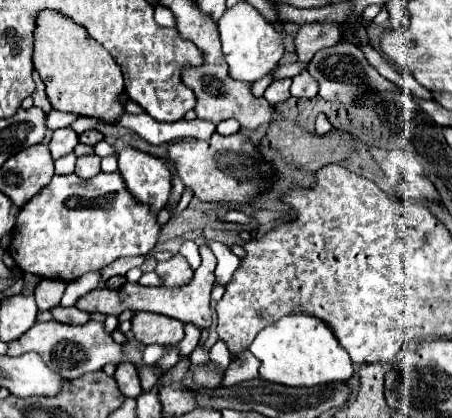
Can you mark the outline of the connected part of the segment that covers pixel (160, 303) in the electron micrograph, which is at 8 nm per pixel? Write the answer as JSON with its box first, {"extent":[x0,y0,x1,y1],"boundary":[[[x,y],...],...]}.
{"extent":[75,245,215,329],"boundary":[[[201,245],[199,253],[202,259],[201,267],[194,271],[191,285],[185,285],[183,289],[167,289],[167,287],[141,287],[139,283],[125,283],[121,289],[107,289],[97,287],[91,293],[77,299],[75,307],[87,313],[105,313],[105,315],[121,315],[125,309],[133,311],[151,311],[159,315],[167,315],[173,319],[179,319],[183,323],[195,323],[199,329],[205,329],[211,325],[211,307],[209,307],[209,293],[215,279],[215,255],[209,247]]]}

